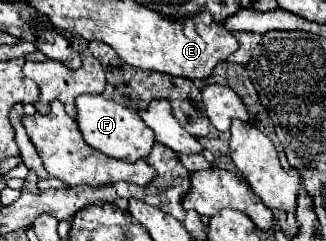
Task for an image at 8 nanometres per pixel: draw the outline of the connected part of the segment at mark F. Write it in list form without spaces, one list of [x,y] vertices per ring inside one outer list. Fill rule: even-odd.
[[[89,94],[77,96],[75,106],[77,106],[75,122],[77,122],[79,132],[83,134],[85,142],[91,148],[97,148],[111,158],[121,158],[127,162],[137,162],[139,158],[149,156],[149,152],[155,144],[155,134],[153,134],[153,130],[149,130],[149,126],[141,120],[141,116],[137,112],[133,112],[117,102],[111,102],[103,96],[89,96]]]

